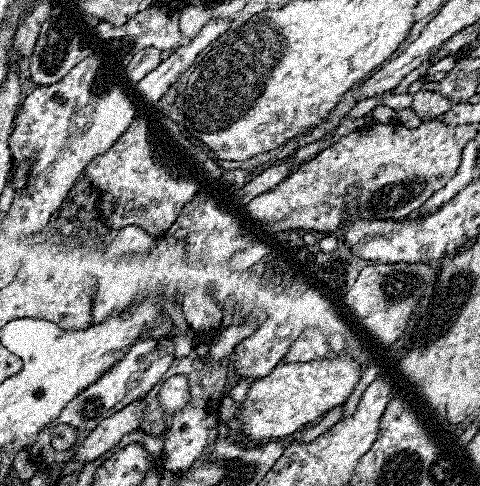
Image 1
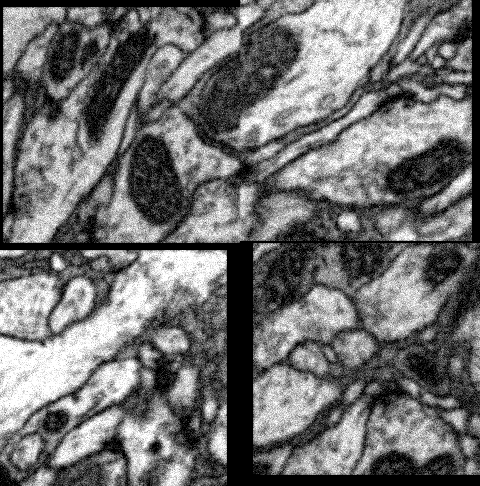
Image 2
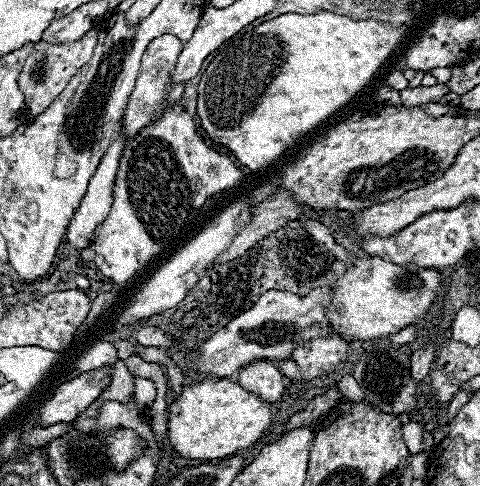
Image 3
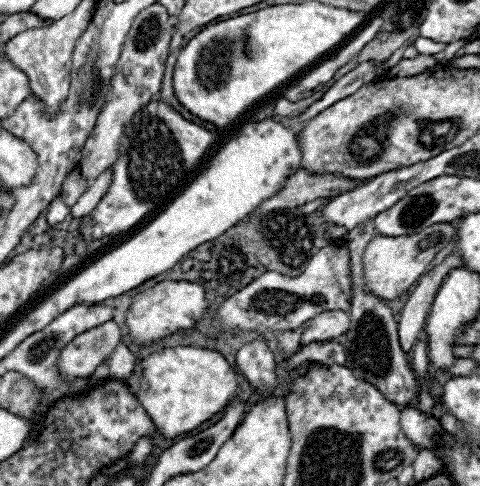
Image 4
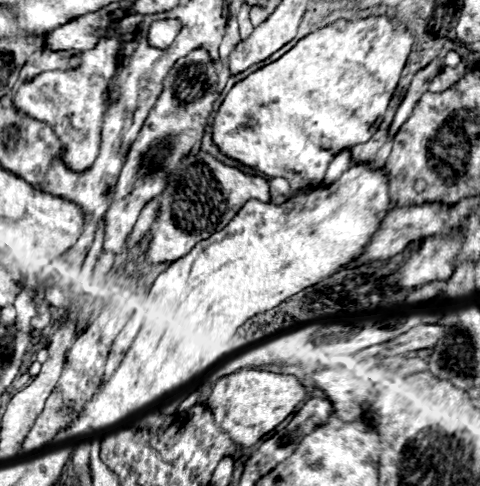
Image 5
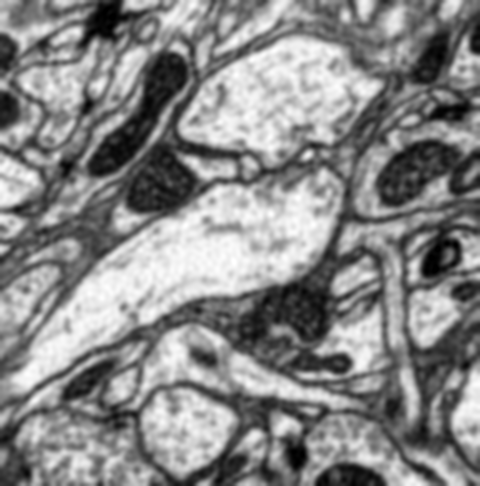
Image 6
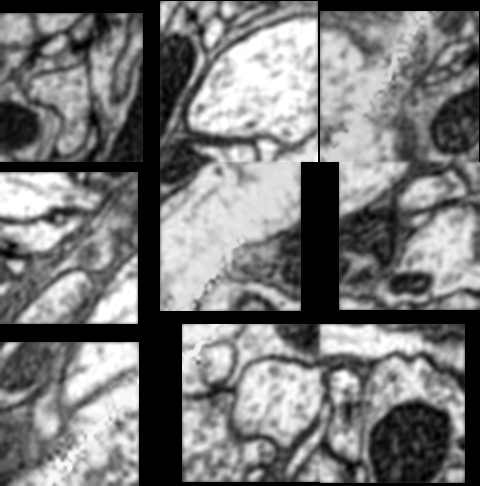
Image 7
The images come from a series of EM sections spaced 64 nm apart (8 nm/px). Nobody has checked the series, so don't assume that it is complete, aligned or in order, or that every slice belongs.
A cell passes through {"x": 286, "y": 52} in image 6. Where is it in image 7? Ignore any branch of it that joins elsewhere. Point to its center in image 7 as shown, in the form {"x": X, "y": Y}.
{"x": 278, "y": 82}

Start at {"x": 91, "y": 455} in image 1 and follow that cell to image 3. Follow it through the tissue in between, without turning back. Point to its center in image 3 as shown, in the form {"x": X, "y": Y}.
{"x": 80, "y": 395}

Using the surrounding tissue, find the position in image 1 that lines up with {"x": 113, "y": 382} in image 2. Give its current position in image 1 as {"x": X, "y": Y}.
{"x": 150, "y": 364}

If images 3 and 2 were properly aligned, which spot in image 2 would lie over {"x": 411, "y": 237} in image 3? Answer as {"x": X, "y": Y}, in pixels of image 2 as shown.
{"x": 445, "y": 228}

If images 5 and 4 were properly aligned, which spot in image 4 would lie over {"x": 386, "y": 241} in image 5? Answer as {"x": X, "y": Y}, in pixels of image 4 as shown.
{"x": 302, "y": 191}

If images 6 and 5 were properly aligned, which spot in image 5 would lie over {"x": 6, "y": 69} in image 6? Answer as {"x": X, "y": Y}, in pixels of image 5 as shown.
{"x": 8, "y": 87}

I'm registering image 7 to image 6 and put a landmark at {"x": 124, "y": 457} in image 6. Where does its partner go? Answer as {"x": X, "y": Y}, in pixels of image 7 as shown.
{"x": 229, "y": 432}

